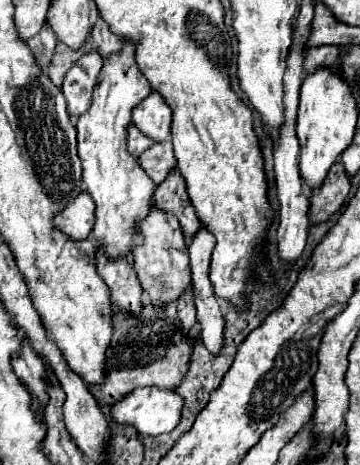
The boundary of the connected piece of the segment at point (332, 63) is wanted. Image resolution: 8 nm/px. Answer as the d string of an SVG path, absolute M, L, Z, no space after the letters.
M334 45L318 46L318 48L306 48L306 58L304 58L304 70L313 73L318 68L339 69L338 58L340 58L340 48Z

